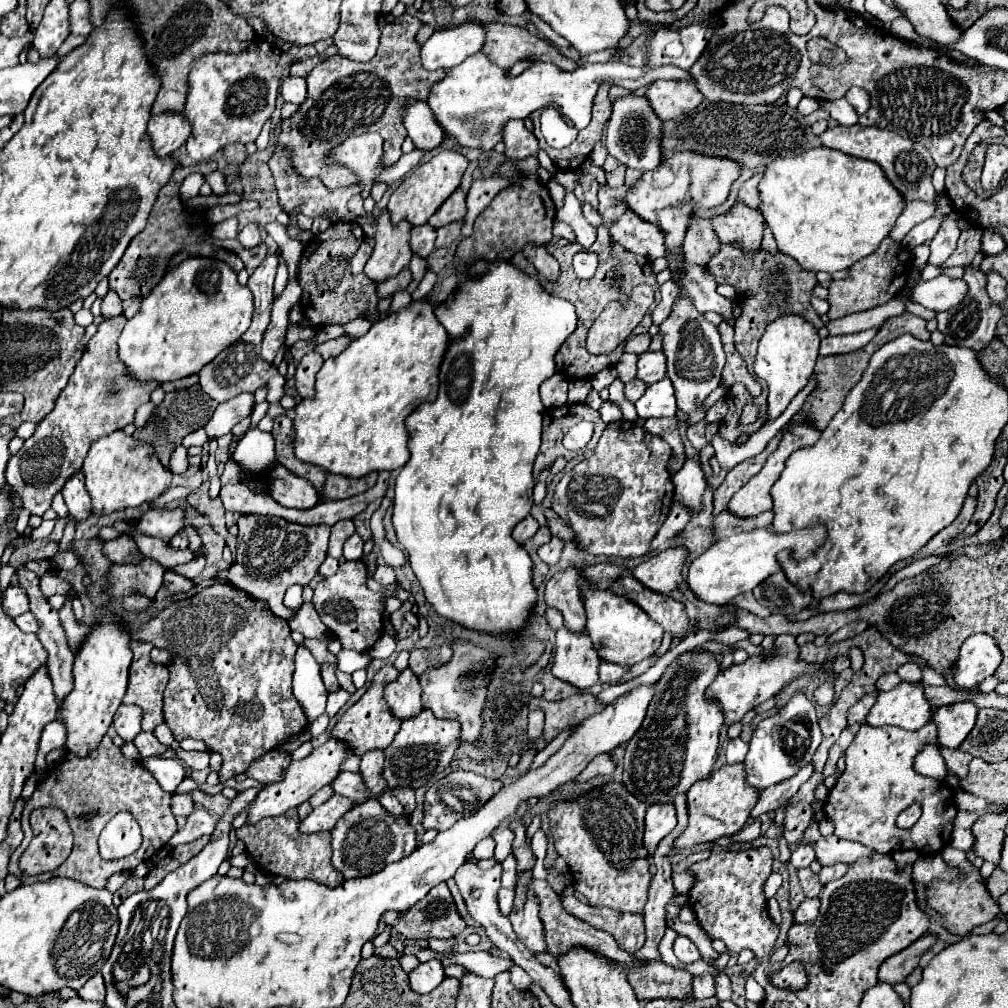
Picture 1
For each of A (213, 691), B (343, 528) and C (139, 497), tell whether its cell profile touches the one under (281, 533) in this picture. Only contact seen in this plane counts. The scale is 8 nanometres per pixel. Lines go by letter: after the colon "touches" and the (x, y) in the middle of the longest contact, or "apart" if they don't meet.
A: touches (257, 597)
B: touches (328, 541)
C: apart

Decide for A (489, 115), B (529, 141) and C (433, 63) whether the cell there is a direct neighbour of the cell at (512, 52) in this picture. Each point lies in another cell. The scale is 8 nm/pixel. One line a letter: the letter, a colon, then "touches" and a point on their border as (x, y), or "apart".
A: touches (556, 66)
B: apart
C: touches (485, 36)

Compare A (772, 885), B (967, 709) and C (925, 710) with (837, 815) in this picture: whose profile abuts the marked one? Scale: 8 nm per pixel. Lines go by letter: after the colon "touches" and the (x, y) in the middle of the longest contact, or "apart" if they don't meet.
A: apart
B: touches (936, 732)
C: touches (896, 725)

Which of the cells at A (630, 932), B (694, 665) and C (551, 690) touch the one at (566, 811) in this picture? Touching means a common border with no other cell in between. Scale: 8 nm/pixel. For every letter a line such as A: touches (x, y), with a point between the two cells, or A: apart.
A: touches (615, 909)
B: touches (634, 795)
C: apart

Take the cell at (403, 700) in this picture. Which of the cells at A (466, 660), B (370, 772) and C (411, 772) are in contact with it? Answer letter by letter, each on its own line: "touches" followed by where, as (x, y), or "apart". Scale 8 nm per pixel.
A: touches (421, 691)
B: apart
C: touches (413, 715)

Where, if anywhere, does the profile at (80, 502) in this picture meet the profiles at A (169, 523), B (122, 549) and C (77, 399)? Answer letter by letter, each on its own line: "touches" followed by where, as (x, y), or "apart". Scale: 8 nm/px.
A: apart
B: apart
C: touches (68, 478)

